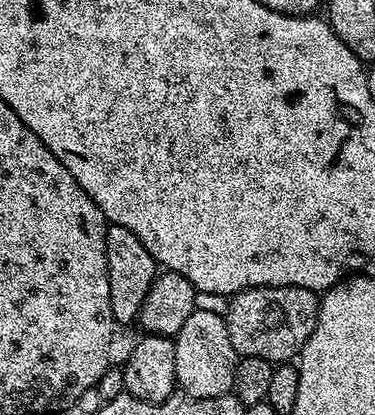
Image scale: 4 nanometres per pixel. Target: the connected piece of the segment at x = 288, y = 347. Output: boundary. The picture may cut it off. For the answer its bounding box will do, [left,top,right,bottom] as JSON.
[226,287,320,365]

